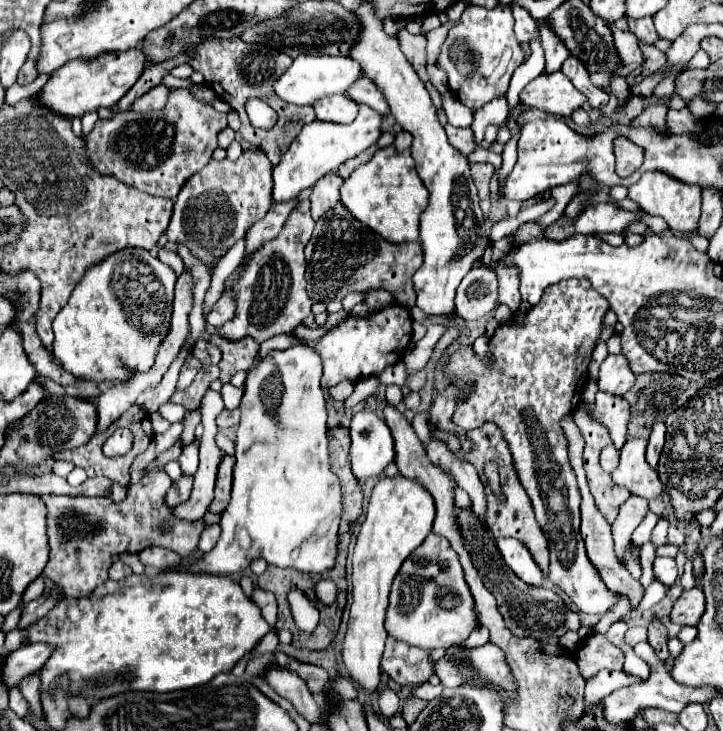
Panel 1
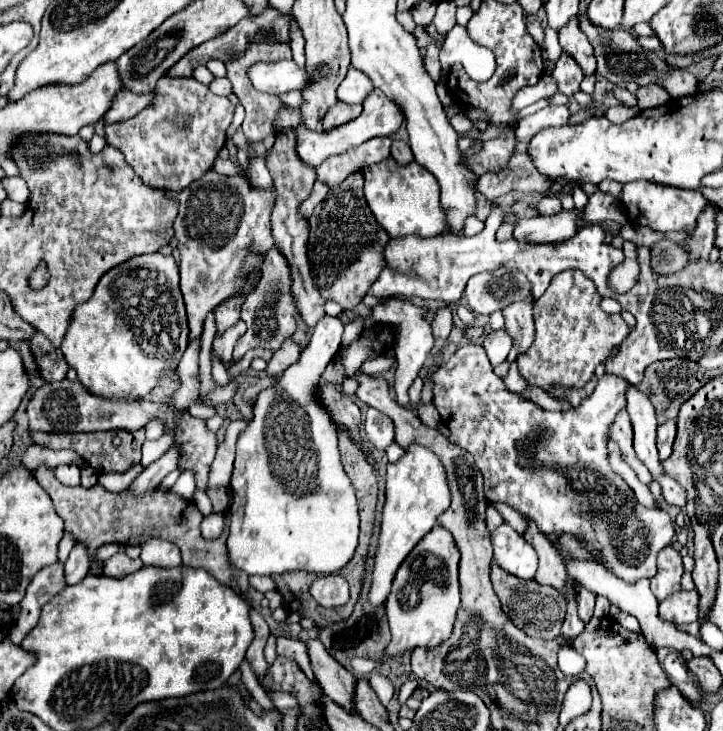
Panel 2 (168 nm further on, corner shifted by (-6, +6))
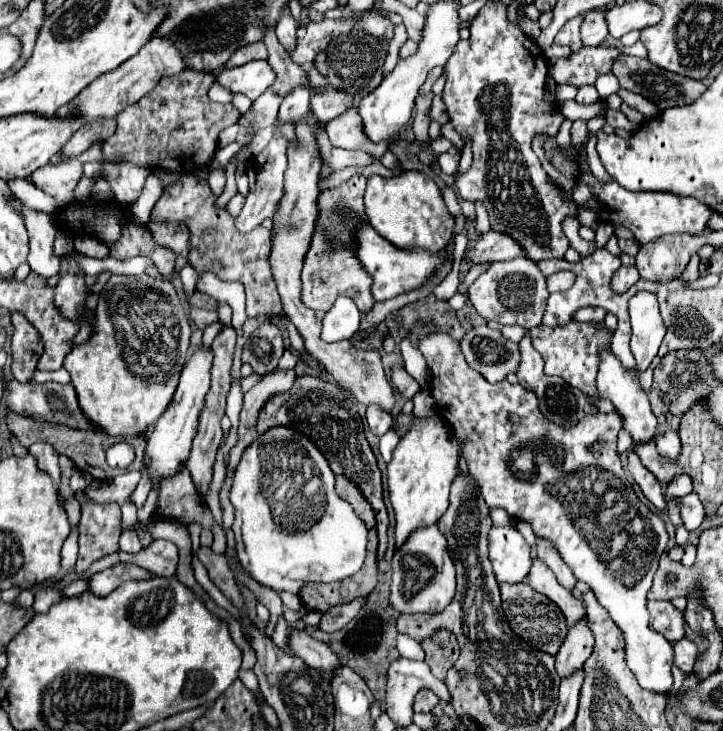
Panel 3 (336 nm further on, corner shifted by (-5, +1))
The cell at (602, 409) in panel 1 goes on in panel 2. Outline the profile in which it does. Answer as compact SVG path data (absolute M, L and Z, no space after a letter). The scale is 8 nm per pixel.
M622 410L618 416L616 416L616 422L612 426L612 434L610 438L614 442L618 442L618 446L622 448L622 456L624 456L624 462L638 474L638 480L642 484L650 484L652 482L652 474L646 470L646 466L636 458L634 454L634 448L632 448L632 426L630 426L630 418L628 418L628 412Z

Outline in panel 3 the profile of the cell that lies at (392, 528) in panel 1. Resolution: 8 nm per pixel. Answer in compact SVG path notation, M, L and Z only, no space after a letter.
M439 417L415 419L411 429L401 437L393 459L387 465L389 497L395 511L395 547L399 549L413 531L435 525L449 507L449 487L459 467L459 443L445 429Z

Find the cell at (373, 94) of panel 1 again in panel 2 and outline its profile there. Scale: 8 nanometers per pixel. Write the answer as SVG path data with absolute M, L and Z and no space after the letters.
M350 68L346 78L336 90L336 98L346 104L362 104L364 98L374 90L374 84L366 74L362 74L356 68Z

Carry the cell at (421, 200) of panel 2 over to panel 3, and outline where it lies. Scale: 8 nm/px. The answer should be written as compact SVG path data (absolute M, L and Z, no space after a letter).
M411 169L389 179L379 175L369 177L365 191L365 211L373 229L399 247L421 245L425 249L439 251L453 239L455 217L449 213L441 189L433 177L423 171Z

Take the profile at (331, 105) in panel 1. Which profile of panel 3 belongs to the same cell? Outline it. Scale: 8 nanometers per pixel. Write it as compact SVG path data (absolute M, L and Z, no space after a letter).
M353 109L325 123L325 131L331 145L343 147L343 149L363 149L375 155L377 159L389 149L389 143L369 143L369 139L365 139L361 117Z

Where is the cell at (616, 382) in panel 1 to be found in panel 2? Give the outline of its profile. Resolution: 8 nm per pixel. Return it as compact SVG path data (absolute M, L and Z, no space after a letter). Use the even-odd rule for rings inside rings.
M466 344L454 352L454 356L438 368L434 374L434 406L438 408L442 420L450 428L450 442L456 446L462 446L468 450L478 468L482 470L484 476L484 490L486 498L490 502L504 502L512 506L514 510L522 512L530 520L536 522L538 530L544 534L572 534L582 540L582 546L592 554L594 562L602 564L606 570L614 572L614 576L622 578L628 584L638 582L640 578L652 578L656 574L656 556L658 552L672 544L674 538L674 526L670 516L660 510L660 508L646 508L642 504L634 504L634 492L630 486L616 474L612 472L608 464L608 440L610 440L610 426L614 424L614 418L620 410L626 408L626 388L628 382L604 374L598 380L598 386L594 392L576 408L566 410L566 412L546 412L538 404L524 400L520 394L510 392L504 386L504 380L492 372L490 360L486 358L486 352L478 344ZM512 434L526 434L526 440L530 440L532 450L518 450ZM528 454L534 458L534 462L528 462L526 466L520 464L520 458ZM624 508L628 508L628 514L634 514L642 524L642 532L646 536L646 544L640 548L624 546L622 538L622 528L624 528Z

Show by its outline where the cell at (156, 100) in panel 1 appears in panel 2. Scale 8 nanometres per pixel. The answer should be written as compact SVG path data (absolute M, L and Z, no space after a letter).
M122 90L112 98L110 110L102 116L104 124L112 124L112 122L122 122L126 118L132 118L134 114L138 114L140 110L144 110L146 106L150 106L154 100L154 92L148 94L134 94L130 90Z

